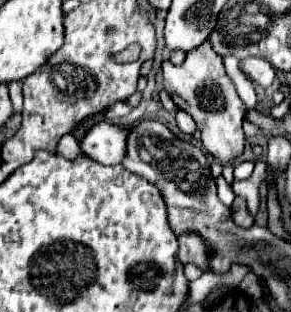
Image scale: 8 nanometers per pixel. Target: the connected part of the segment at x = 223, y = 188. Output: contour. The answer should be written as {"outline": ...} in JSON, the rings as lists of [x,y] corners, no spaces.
{"outline":[[[220,176],[220,178],[216,178],[216,184],[218,184],[218,198],[220,198],[220,202],[222,202],[222,204],[226,204],[226,206],[230,208],[232,200],[234,200],[234,192],[232,192],[230,184],[228,184],[222,176]]]}

